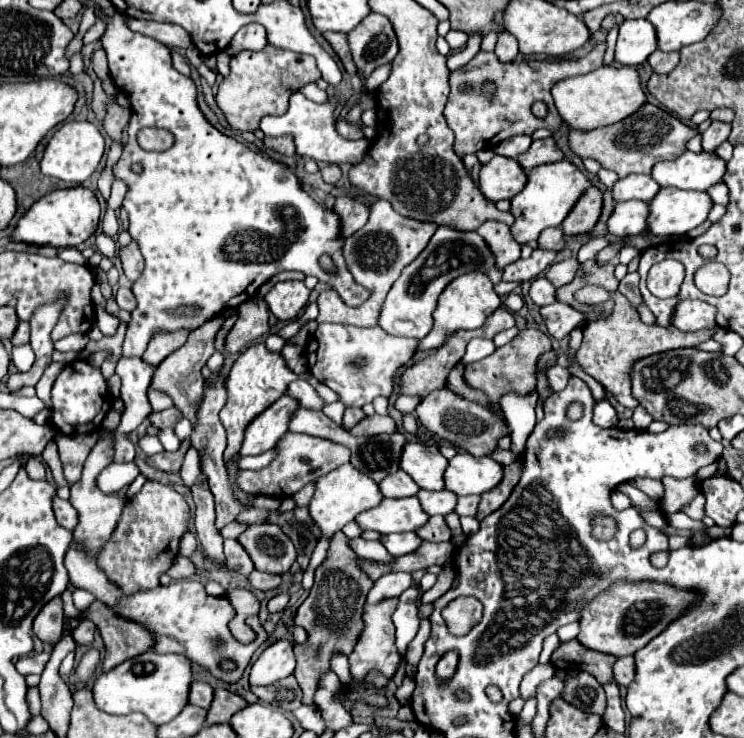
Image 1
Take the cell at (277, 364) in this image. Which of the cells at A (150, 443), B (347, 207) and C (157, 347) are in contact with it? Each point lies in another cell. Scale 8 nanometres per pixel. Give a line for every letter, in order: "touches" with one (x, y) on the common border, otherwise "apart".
A: apart
B: apart
C: apart

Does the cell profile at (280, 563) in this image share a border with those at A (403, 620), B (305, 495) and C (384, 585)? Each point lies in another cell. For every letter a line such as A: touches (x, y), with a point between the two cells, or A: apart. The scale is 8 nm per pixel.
A: apart
B: apart
C: apart

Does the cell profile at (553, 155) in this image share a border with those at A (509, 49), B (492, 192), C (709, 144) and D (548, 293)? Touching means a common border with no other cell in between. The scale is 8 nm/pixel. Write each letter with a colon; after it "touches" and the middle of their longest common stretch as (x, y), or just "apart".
A: apart
B: touches (520, 165)
C: apart
D: apart

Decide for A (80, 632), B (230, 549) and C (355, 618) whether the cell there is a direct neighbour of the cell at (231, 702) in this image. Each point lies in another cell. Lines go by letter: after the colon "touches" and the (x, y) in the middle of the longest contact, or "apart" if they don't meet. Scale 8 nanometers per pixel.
A: apart
B: apart
C: apart

